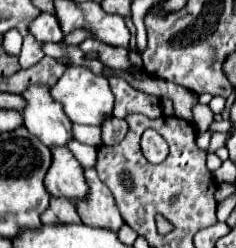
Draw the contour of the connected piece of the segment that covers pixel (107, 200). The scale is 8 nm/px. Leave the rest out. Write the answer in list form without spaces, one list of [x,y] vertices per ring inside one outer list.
[[[94,168],[84,170],[84,176],[88,180],[90,194],[84,202],[76,202],[82,222],[88,226],[102,226],[118,232],[124,220],[120,216],[120,210],[116,210],[116,200],[112,198],[112,192],[100,182]]]

